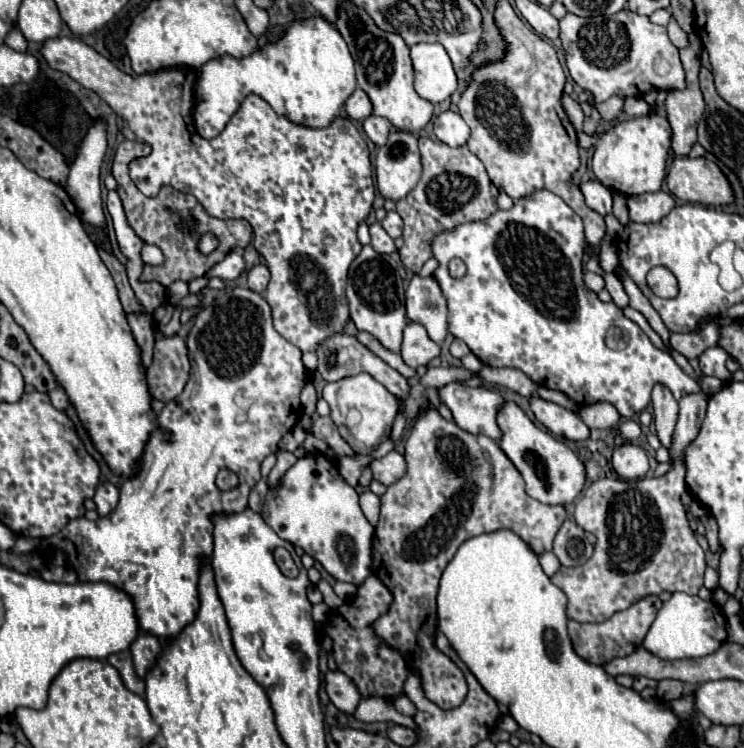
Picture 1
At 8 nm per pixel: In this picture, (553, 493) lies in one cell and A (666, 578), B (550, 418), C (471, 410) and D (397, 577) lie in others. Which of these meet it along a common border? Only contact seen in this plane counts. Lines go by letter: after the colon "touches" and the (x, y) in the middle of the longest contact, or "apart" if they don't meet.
A: touches (578, 495)
B: touches (551, 433)
C: touches (496, 421)
D: touches (524, 481)

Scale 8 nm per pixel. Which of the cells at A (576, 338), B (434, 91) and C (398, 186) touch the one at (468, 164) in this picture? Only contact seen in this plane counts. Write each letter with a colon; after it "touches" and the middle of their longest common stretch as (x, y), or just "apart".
A: touches (453, 227)
B: apart
C: touches (420, 173)

